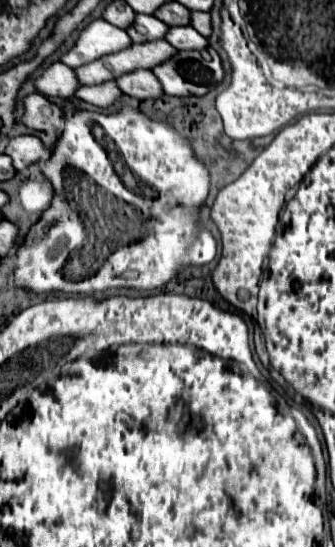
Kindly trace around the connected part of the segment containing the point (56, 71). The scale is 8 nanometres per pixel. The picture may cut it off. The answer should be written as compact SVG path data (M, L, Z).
M53 63L37 81L35 87L47 95L47 97L73 97L81 83L77 81L77 75L71 67L65 63Z

